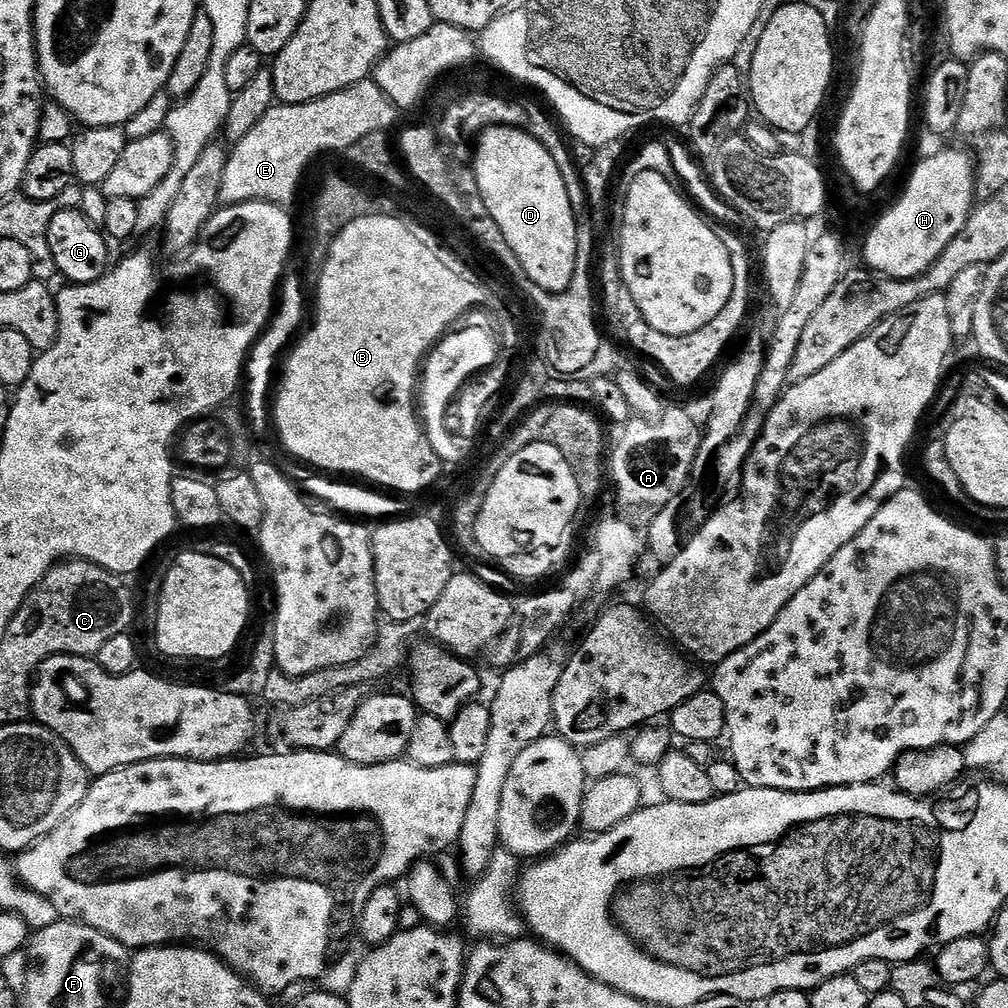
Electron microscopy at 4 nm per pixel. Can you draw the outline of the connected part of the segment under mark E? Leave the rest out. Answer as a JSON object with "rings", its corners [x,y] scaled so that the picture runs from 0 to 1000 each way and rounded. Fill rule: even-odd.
{"rings":[[[372,81],[352,83],[338,91],[327,93],[323,97],[315,97],[303,103],[275,102],[261,115],[235,143],[229,144],[224,161],[224,169],[220,169],[220,187],[218,202],[243,202],[253,198],[264,198],[268,202],[286,204],[294,194],[294,186],[306,167],[306,162],[316,151],[340,152],[347,144],[356,143],[359,137],[373,135],[380,127],[385,127],[393,119],[395,108],[383,97],[383,93]]]}

